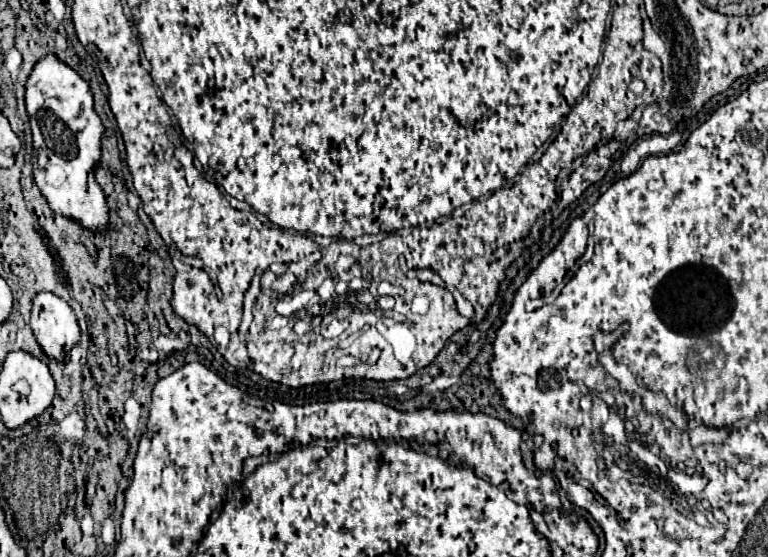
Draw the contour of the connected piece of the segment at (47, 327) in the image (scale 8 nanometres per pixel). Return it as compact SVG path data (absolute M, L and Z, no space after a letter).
M39 292L35 296L31 328L47 358L57 362L67 360L71 348L79 344L79 324L73 310L51 292Z

